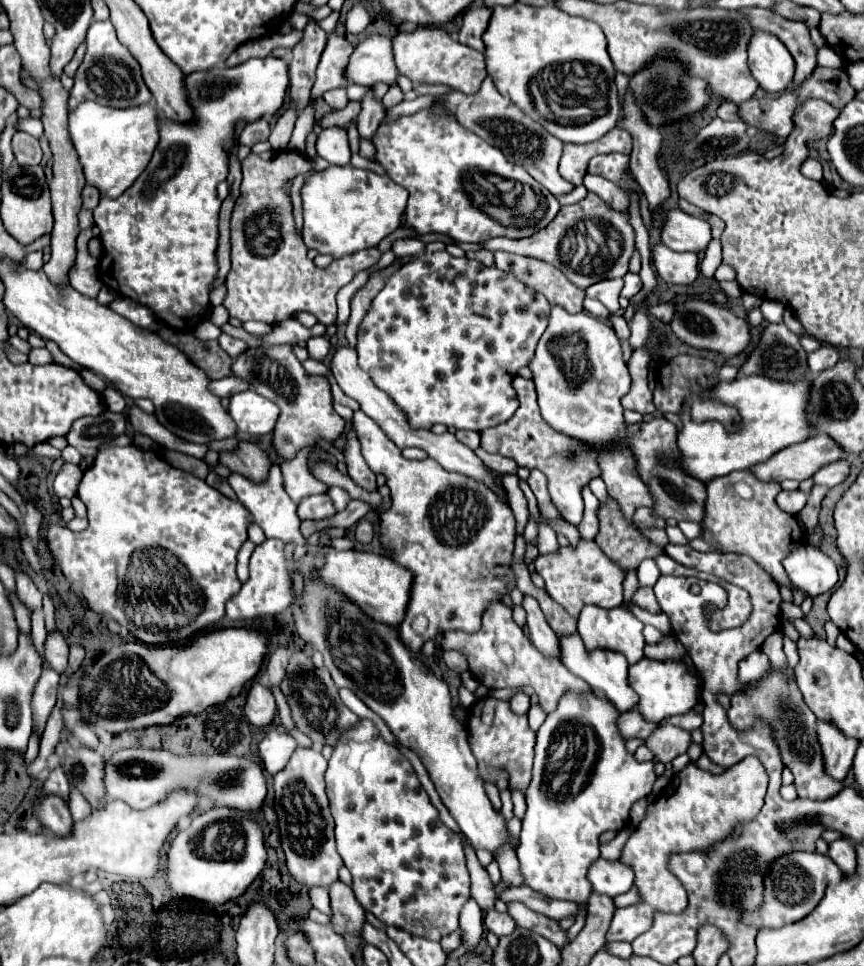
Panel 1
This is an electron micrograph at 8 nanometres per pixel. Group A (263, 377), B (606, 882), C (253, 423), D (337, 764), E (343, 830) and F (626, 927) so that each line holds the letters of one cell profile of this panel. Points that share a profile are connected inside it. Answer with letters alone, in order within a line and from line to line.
A
B
C
D E
F

